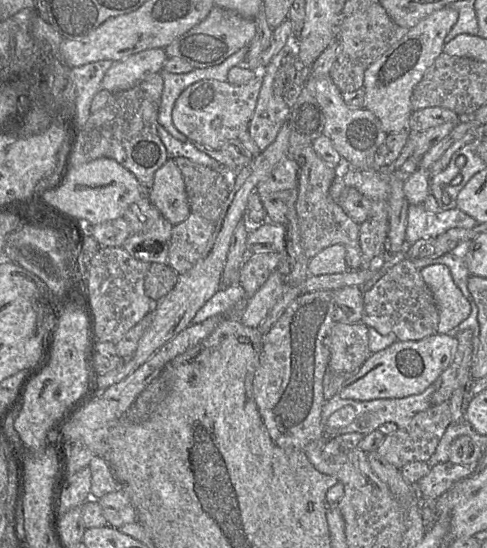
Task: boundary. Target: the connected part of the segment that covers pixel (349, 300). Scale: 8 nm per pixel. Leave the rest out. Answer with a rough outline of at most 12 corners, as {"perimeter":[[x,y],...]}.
{"perimeter":[[346,286],[334,292],[335,321],[362,321],[364,291]]}

